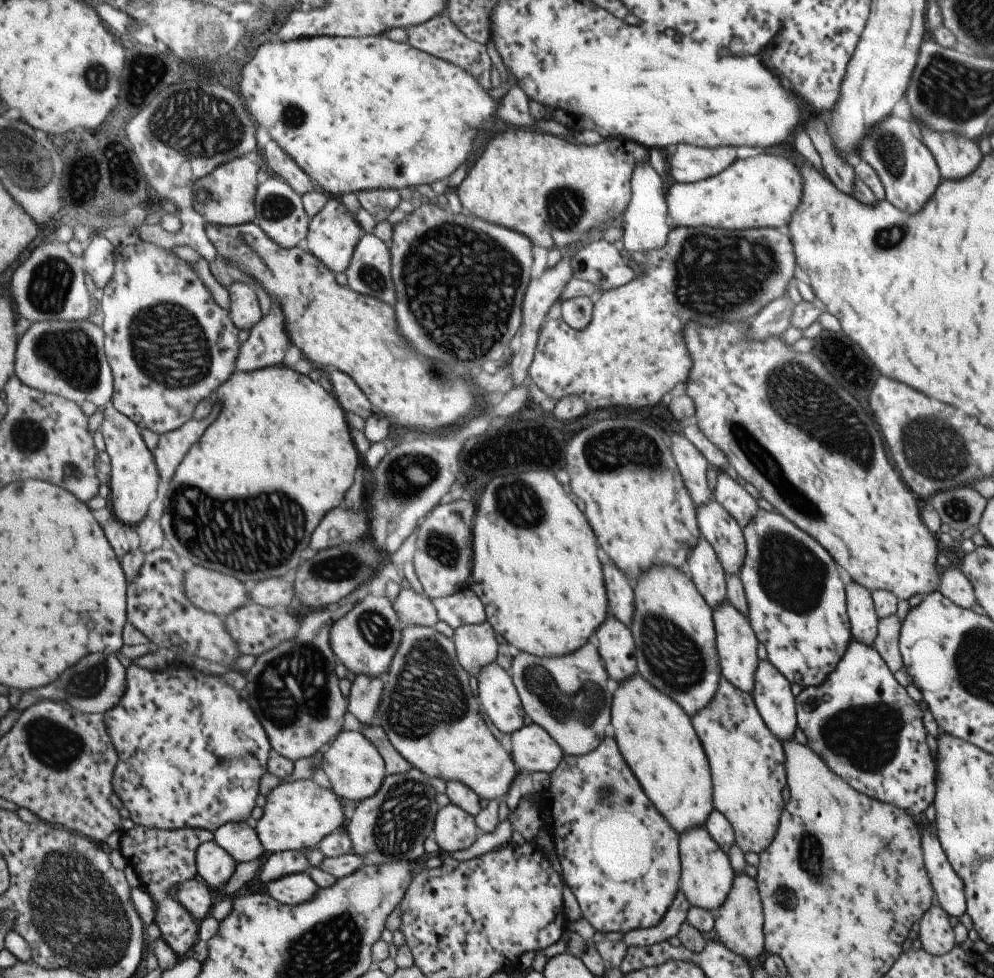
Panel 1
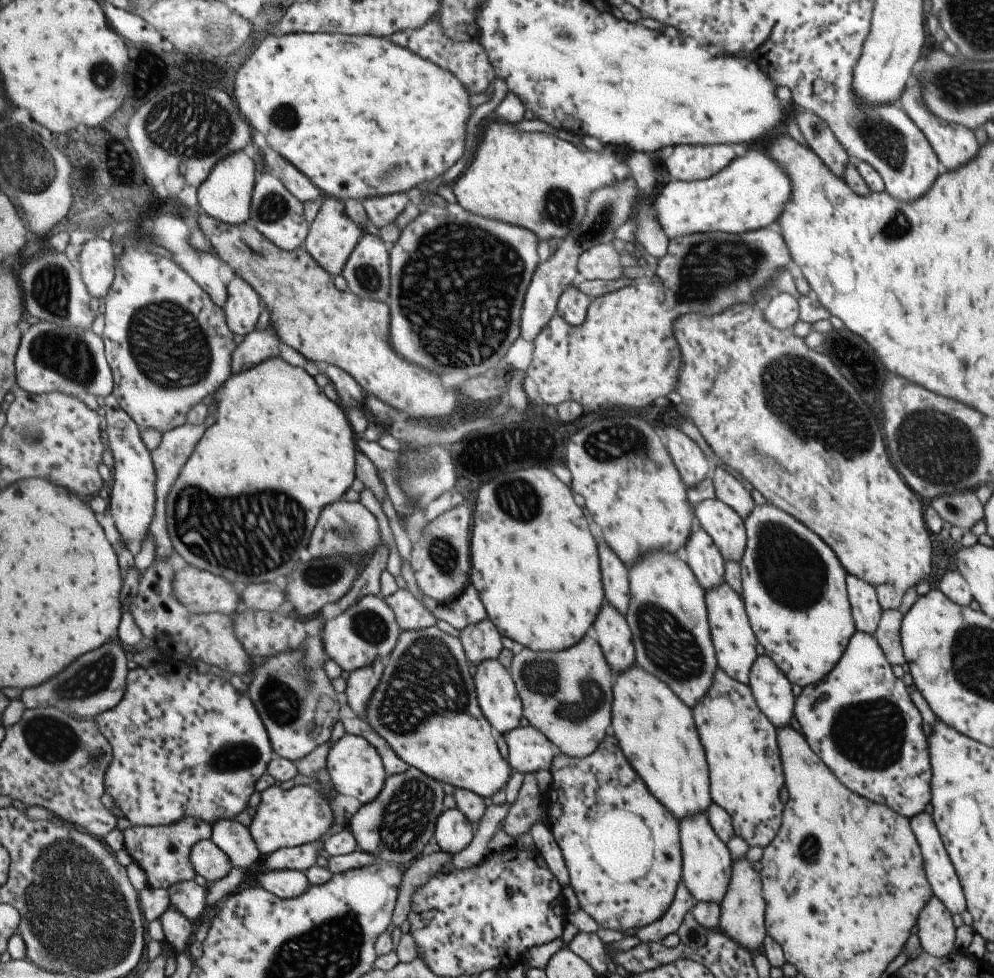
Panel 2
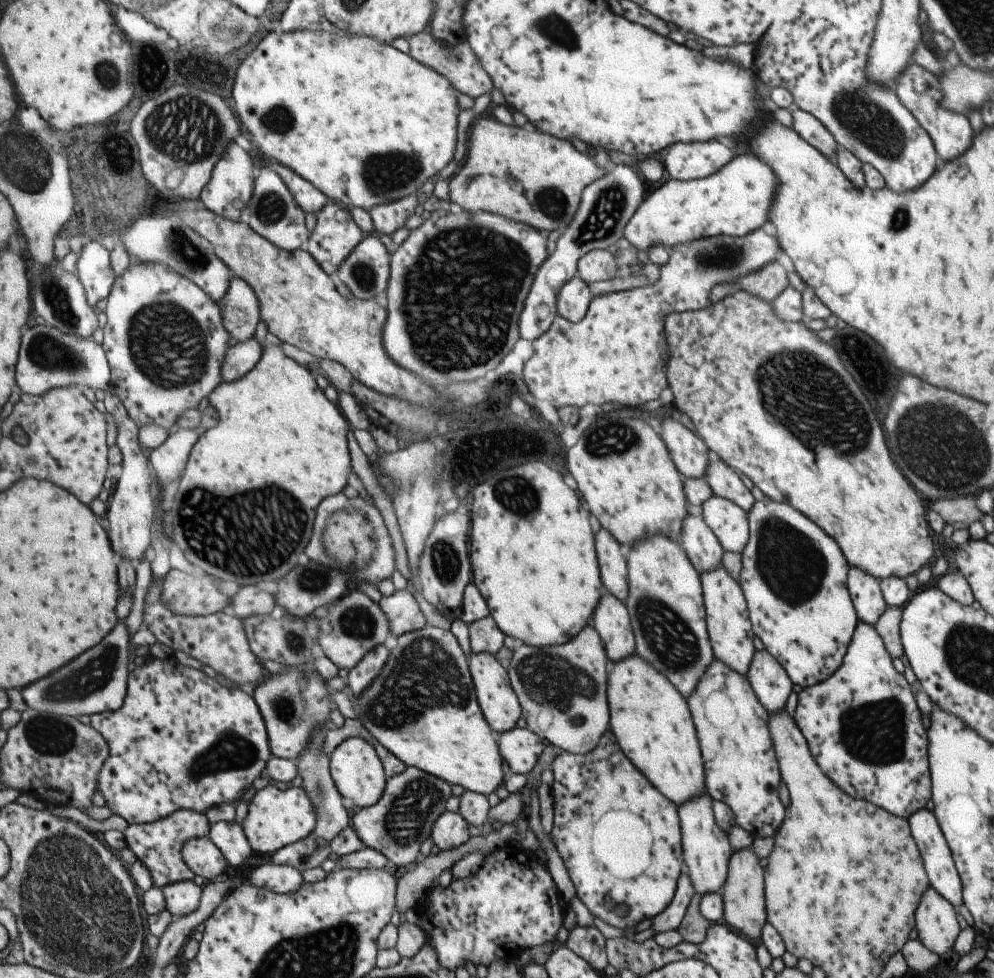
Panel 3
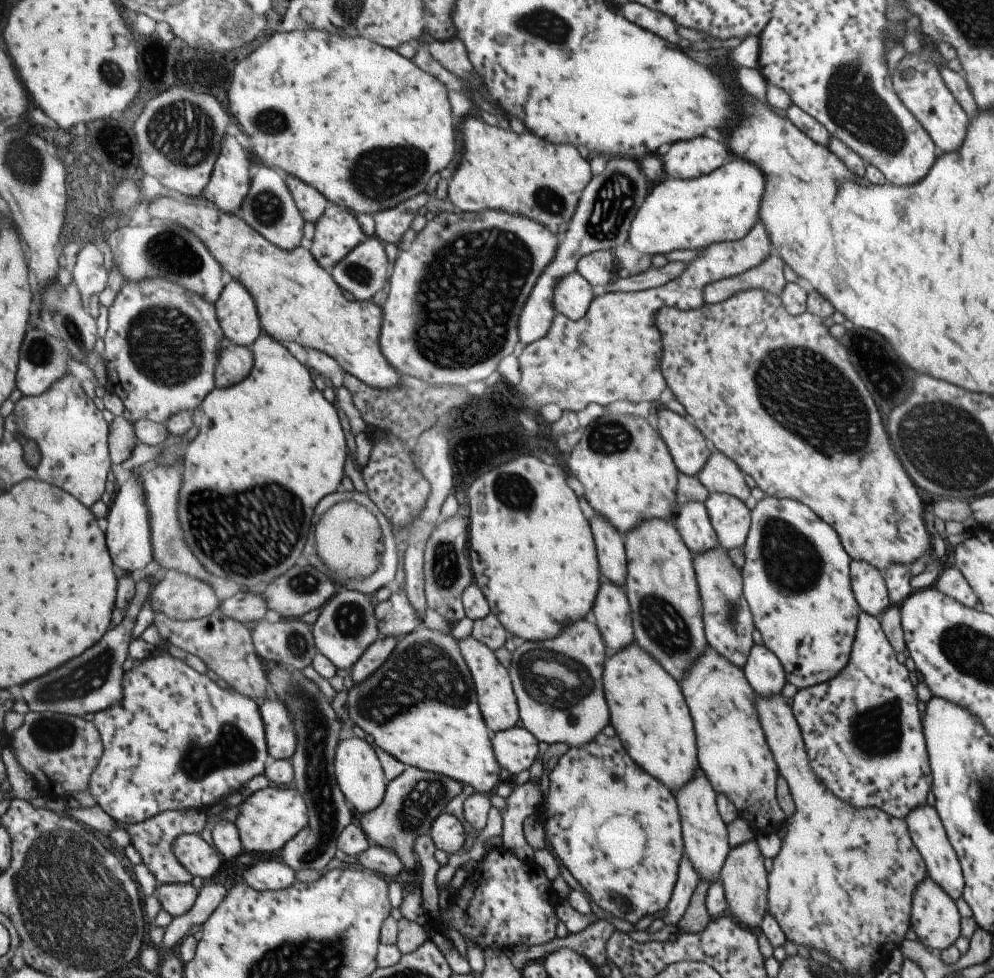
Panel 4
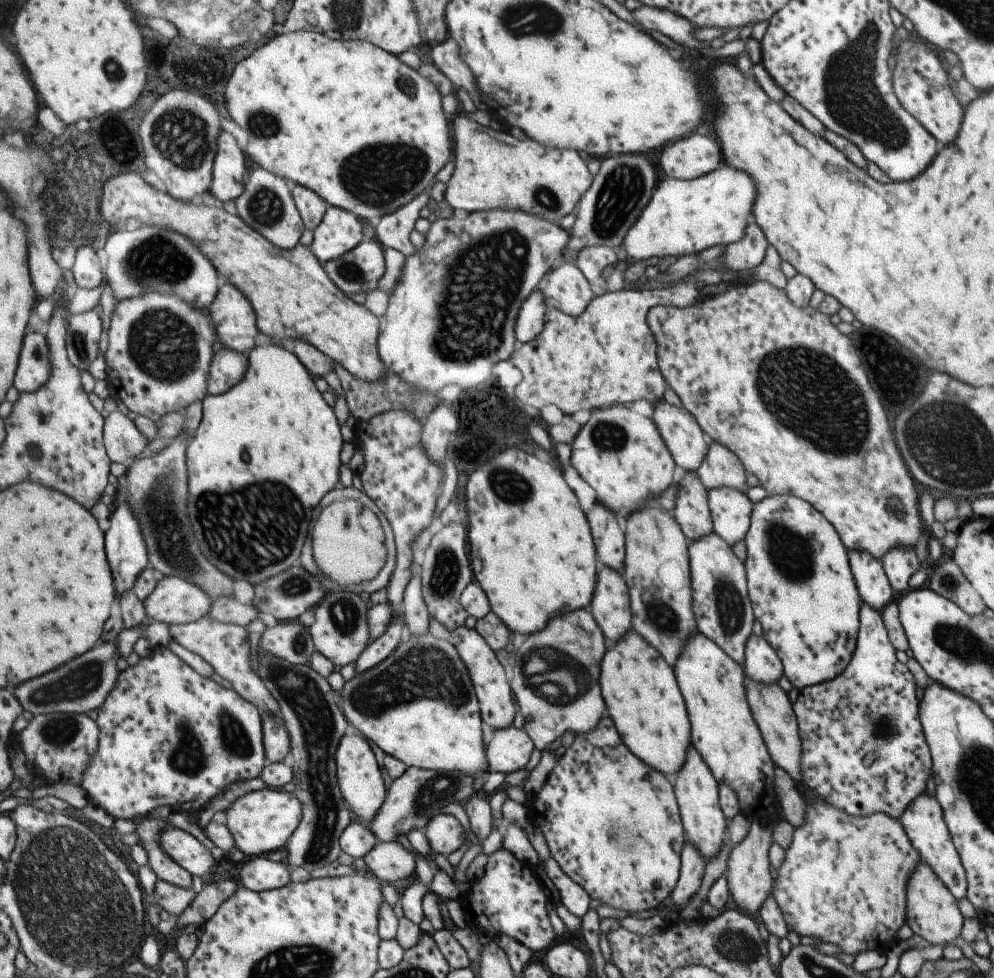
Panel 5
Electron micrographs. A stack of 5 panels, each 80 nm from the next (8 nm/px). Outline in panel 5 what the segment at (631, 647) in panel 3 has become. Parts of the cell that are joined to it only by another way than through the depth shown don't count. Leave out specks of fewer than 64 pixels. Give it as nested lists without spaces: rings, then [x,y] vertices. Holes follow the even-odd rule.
[[[613,568],[599,572],[599,586],[590,607],[609,643],[619,642],[633,626],[630,616],[630,598],[626,578]]]

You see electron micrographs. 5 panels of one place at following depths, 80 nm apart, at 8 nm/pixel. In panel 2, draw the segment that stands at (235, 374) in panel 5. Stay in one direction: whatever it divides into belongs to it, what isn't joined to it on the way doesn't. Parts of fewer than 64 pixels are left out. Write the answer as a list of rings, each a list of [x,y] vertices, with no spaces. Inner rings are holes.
[[[271,324],[271,330],[253,331],[248,334],[234,350],[233,374],[242,373],[255,368],[258,364],[269,360],[269,358],[279,357],[279,335]]]

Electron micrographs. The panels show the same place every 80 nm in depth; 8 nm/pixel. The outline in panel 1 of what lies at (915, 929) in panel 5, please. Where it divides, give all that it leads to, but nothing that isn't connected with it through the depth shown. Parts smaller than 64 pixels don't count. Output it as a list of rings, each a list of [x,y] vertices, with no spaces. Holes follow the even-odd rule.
[[[930,905],[918,921],[919,947],[930,955],[948,953],[954,947],[953,929],[947,915],[940,906]]]

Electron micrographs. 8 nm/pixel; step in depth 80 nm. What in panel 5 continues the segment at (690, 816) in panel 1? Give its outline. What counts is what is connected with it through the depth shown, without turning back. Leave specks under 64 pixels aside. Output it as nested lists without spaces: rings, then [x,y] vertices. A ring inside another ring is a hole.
[[[631,630],[619,642],[610,643],[602,666],[603,697],[619,732],[627,738],[627,746],[631,746],[647,766],[655,766],[655,770],[663,770],[663,774],[679,774],[689,744],[689,722],[671,666]]]

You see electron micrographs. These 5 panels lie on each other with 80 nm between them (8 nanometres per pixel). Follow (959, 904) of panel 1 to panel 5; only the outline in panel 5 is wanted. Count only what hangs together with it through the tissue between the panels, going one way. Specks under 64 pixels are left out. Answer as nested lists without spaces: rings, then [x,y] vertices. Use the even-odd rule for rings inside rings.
[[[925,790],[925,794],[919,794],[917,798],[913,798],[909,802],[909,806],[905,808],[905,812],[898,820],[901,822],[911,846],[919,854],[919,859],[933,870],[933,874],[943,882],[943,886],[949,890],[953,898],[956,900],[965,898],[965,872],[953,847],[945,822],[943,822],[941,808],[934,796],[928,796]]]

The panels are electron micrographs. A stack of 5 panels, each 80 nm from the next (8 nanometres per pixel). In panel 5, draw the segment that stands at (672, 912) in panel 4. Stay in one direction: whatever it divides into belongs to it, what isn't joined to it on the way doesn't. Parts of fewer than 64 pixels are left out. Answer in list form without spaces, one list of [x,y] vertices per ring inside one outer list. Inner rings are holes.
[[[687,842],[687,846],[683,846],[682,871],[679,874],[678,885],[675,886],[674,893],[671,894],[672,904],[681,908],[687,905],[699,888],[705,866],[705,860]]]

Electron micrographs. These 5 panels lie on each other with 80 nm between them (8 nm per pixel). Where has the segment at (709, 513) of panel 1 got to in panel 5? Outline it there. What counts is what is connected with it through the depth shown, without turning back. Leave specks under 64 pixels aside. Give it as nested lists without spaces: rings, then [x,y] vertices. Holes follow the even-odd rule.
[[[719,486],[707,491],[706,498],[712,532],[729,547],[744,540],[752,510],[752,503],[746,494]]]

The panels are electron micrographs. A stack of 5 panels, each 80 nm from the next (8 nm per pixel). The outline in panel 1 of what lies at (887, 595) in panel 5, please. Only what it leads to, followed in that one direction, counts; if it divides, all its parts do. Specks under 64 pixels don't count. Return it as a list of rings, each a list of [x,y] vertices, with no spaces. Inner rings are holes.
[[[853,580],[845,584],[844,591],[851,639],[858,640],[862,645],[872,646],[876,635],[878,616],[872,603],[870,591]]]

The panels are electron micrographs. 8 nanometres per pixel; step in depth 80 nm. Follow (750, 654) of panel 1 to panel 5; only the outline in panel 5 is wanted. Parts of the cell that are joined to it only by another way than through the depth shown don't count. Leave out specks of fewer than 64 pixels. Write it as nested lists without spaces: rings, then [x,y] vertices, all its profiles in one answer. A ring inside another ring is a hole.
[[[713,532],[689,543],[689,558],[691,610],[697,631],[741,667],[745,642],[751,636],[754,621],[751,604],[747,600],[744,564],[739,562],[731,547]]]

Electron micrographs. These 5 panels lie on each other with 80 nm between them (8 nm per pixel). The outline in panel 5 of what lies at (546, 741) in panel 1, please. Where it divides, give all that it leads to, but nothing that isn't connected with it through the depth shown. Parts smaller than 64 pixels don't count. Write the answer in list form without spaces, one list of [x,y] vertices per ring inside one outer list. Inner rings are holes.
[[[511,726],[495,730],[487,746],[489,766],[475,780],[475,791],[482,788],[489,774],[501,772],[505,775],[524,769],[531,754],[536,750],[534,739],[524,729]]]

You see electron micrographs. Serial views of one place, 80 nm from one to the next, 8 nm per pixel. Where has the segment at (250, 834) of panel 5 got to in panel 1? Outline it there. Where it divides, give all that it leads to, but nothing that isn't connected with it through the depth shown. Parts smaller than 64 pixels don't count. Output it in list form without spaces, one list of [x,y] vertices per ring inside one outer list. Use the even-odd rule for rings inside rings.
[[[305,779],[277,785],[265,797],[263,816],[255,827],[266,856],[279,851],[307,850],[321,844],[322,840],[334,833],[343,824],[341,798],[317,782]]]

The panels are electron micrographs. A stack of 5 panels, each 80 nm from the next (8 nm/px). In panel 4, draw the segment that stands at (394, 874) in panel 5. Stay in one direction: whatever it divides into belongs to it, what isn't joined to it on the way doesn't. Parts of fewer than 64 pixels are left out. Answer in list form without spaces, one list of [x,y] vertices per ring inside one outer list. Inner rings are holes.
[[[372,844],[369,851],[362,853],[357,859],[364,868],[385,876],[385,878],[386,876],[397,876],[406,868],[397,852],[377,844]]]

